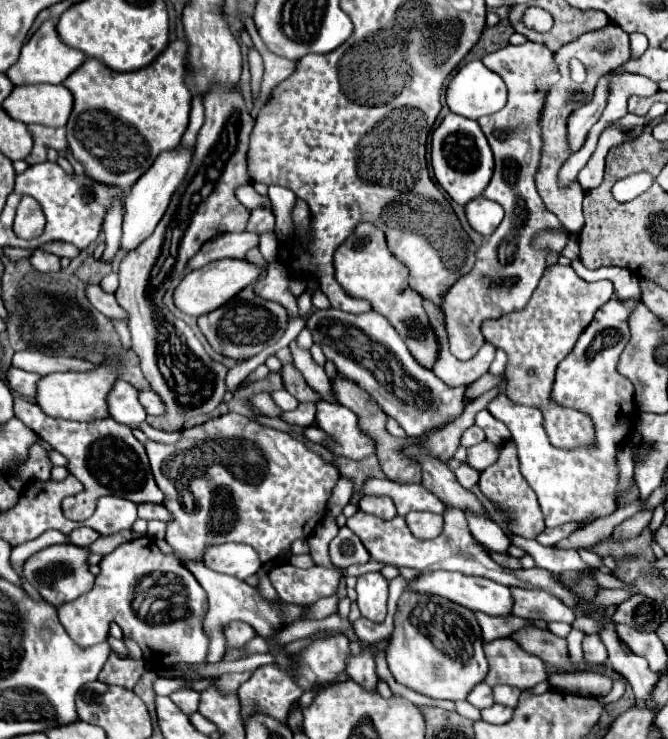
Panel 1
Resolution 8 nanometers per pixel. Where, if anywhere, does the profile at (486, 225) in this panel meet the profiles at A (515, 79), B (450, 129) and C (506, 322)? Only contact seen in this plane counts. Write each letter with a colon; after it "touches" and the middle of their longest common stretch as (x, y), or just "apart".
A: touches (502, 216)
B: touches (473, 198)
C: apart

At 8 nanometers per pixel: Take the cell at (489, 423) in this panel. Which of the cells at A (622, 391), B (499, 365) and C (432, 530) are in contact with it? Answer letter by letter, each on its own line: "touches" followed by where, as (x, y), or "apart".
A: touches (501, 422)
B: apart
C: apart

